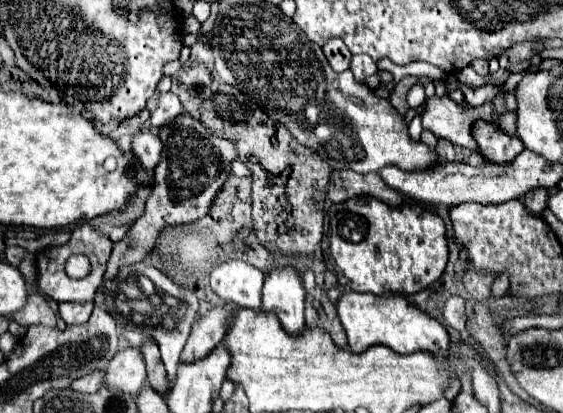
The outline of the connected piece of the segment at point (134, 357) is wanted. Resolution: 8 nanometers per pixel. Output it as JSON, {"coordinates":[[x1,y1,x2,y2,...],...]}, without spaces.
{"coordinates":[[125,348,115,354,105,370,105,386,117,386,127,394,139,394,145,386,145,360,141,348]]}

